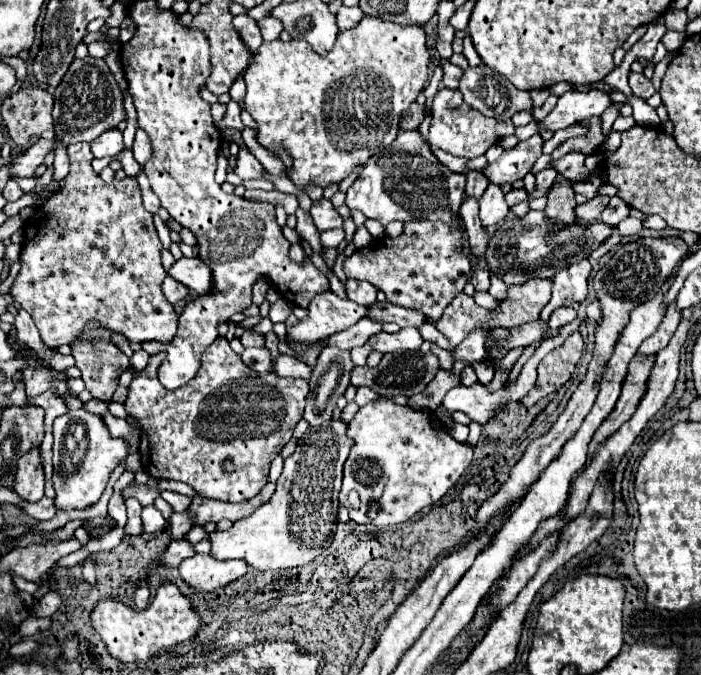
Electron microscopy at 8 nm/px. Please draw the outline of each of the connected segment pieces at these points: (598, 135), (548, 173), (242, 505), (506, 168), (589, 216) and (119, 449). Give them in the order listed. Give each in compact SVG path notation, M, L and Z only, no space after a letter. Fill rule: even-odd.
M592 116L588 120L580 120L580 124L584 124L588 128L588 132L584 136L576 136L576 138L564 140L552 152L552 160L560 160L560 156L564 156L568 152L584 152L586 156L590 156L608 140L608 134L602 132L602 120L600 118Z
M546 168L546 170L538 172L536 174L536 190L530 192L528 196L530 198L542 198L542 196L546 196L546 192L550 190L552 182L556 180L556 176L558 176L558 172L554 168Z
M268 482L264 490L260 490L258 496L254 496L248 502L220 502L220 500L210 500L210 498L192 498L190 510L196 514L196 524L206 524L206 522L218 522L222 518L228 518L232 522L250 516L256 508L260 508L264 502L272 498L272 492L276 490L274 482Z
M540 134L518 142L512 150L504 150L496 162L486 164L482 172L492 184L512 184L516 180L522 180L532 170L534 162L540 158L542 144L544 140L540 138Z
M596 196L592 200L588 200L586 204L580 204L576 208L576 218L580 222L594 222L594 220L600 220L600 214L602 210L608 206L610 202L610 196Z
M82 408L70 410L54 420L54 506L58 510L84 510L96 504L106 490L110 472L122 458L128 456L128 444L122 438L108 434L108 428L100 416L90 414ZM72 436L72 438L70 438Z

